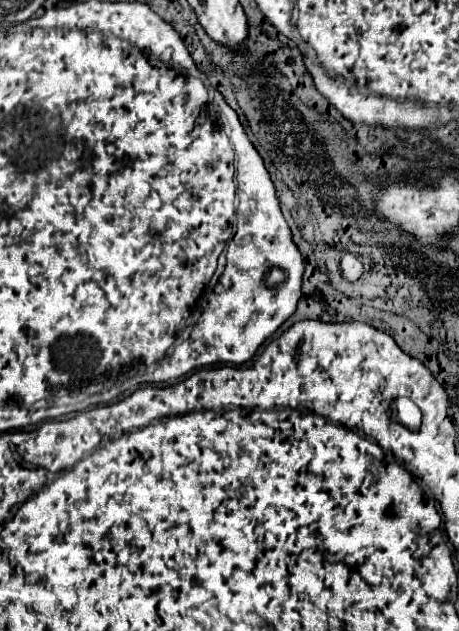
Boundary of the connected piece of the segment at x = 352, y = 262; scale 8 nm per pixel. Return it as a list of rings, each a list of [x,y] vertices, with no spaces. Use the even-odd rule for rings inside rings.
[[[341,254],[341,276],[347,282],[355,282],[363,274],[363,264],[353,254]]]

